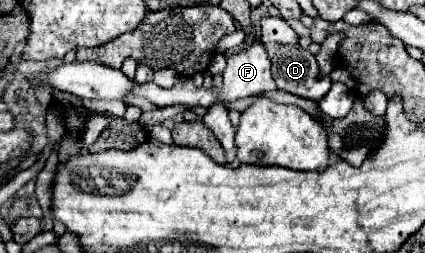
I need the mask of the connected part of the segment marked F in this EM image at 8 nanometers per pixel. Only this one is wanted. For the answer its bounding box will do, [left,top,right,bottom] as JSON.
[218,44,276,102]

